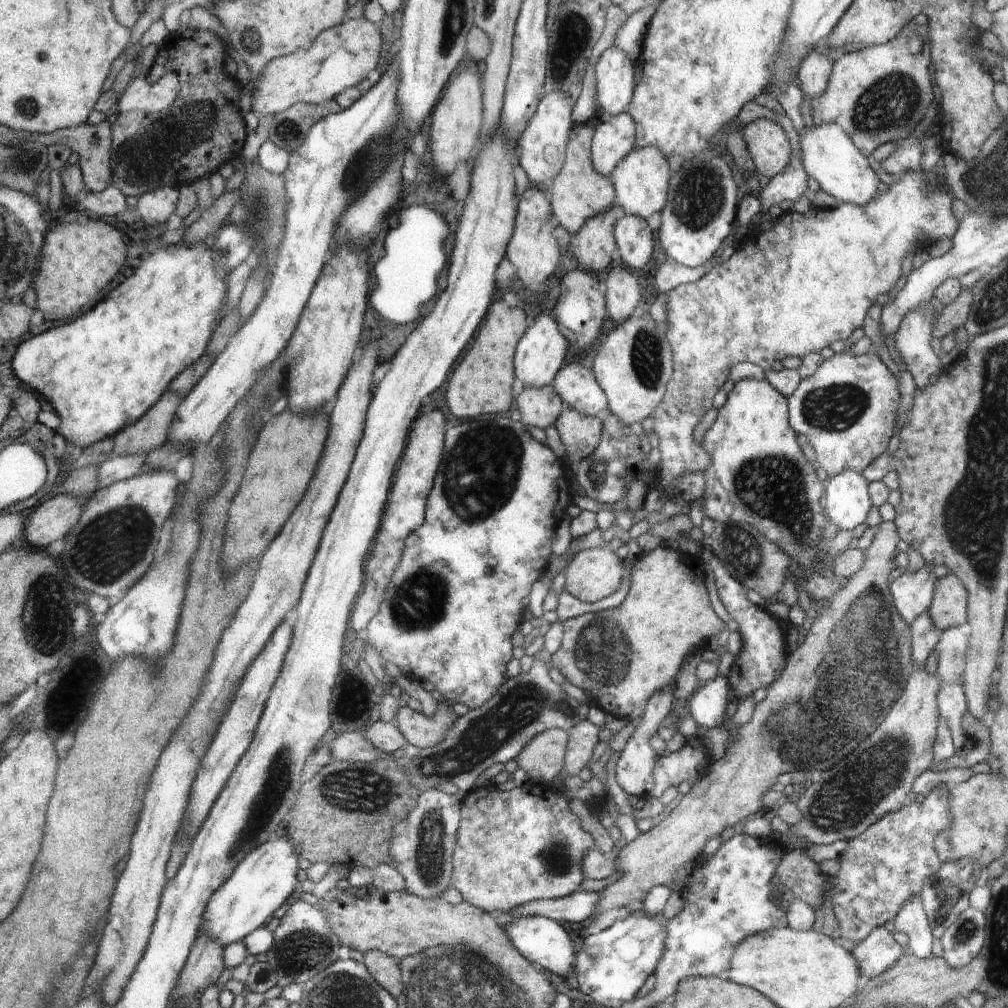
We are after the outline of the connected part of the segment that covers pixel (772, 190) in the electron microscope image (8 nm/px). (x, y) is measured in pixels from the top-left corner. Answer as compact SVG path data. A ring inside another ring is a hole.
M792 150L787 168L782 173L770 179L760 194L761 212L768 214L770 205L778 205L784 200L795 202L807 189L809 176L804 170L803 163L797 153Z

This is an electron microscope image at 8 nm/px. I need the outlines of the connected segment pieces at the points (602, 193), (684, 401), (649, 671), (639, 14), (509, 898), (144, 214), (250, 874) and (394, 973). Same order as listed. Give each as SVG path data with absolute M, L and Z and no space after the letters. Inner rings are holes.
M576 124L571 130L571 140L568 141L567 162L562 172L554 179L551 190L551 209L556 215L560 226L570 234L579 232L584 224L594 216L600 216L606 208L614 202L614 182L610 178L601 175L595 169L591 161L591 142L594 140L592 125Z
M922 169L908 171L903 175L898 176L897 181L887 190L877 194L876 198L872 199L867 205L858 206L852 203L842 203L838 208L823 209L812 206L805 213L786 212L774 221L774 226L770 230L762 230L760 224L752 223L749 226L748 237L739 244L735 249L734 254L726 262L718 262L710 272L707 272L702 278L690 284L681 284L667 294L667 338L671 341L671 346L674 349L674 373L668 381L667 392L664 393L663 400L660 401L658 408L655 409L653 420L653 432L659 438L657 449L661 452L661 459L658 466L650 471L654 480L652 485L654 488L671 494L671 482L682 473L691 473L694 471L703 472L709 467L711 458L708 451L702 446L702 443L696 442L693 437L694 427L700 422L700 419L712 408L712 400L716 392L722 389L722 385L729 376L729 371L732 366L738 362L752 362L756 366L760 366L762 370L767 371L772 369L772 363L775 360L782 362L786 357L798 357L800 359L810 353L820 353L822 348L829 347L835 340L847 341L852 332L856 328L863 326L864 319L868 309L875 304L878 294L893 293L903 281L902 278L902 261L908 254L910 248L920 247L929 248L937 240L941 238L952 238L957 231L959 222L952 213L953 196L946 192L941 192L937 187L929 186L930 180L928 175L934 175L933 172L926 172Z
M662 544L638 557L631 577L631 587L626 598L616 608L597 613L584 613L563 622L561 645L551 654L551 666L556 668L568 682L578 686L599 700L602 709L616 718L626 721L642 718L652 694L668 688L680 670L682 660L690 650L707 648L704 640L716 636L727 628L708 599L705 583L704 562L695 555L687 555Z
M655 3L634 12L617 31L614 45L620 47L633 62L640 58L644 34L647 33L647 26L655 16L658 5L659 3Z
M528 783L515 786L511 790L500 789L498 786L488 784L486 786L477 787L465 793L462 808L462 823L458 830L458 844L455 845L454 852L454 873L451 878L451 887L460 892L464 902L470 903L475 907L480 907L488 912L496 912L502 910L509 912L518 908L520 905L526 905L532 901L540 899L557 899L567 897L569 894L576 892L576 889L586 878L582 870L582 864L586 854L591 850L596 850L596 834L592 834L592 830L588 830L588 826L584 826L584 818L580 818L580 814L576 814L576 806L572 806L573 798L568 798L568 794L564 794L565 788L544 783Z
M174 186L158 187L138 198L138 217L146 226L157 226L167 222L175 212L179 189Z
M286 830L251 850L239 862L230 880L210 898L200 926L208 939L216 941L221 947L242 941L253 930L264 927L272 912L290 898L298 882L298 856L292 842L284 840L284 834L287 835Z
M368 951L363 956L363 963L370 971L371 978L398 1000L398 996L403 994L400 959L380 951Z

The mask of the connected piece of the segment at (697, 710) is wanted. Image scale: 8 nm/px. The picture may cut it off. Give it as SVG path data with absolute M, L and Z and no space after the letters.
M718 674L692 694L694 697L690 702L690 715L702 731L723 726L727 718L729 688L727 677Z

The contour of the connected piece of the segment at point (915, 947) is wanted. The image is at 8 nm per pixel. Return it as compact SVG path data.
M921 895L905 902L894 919L895 931L904 932L908 936L908 948L915 957L928 959L932 955L933 934L927 919Z

